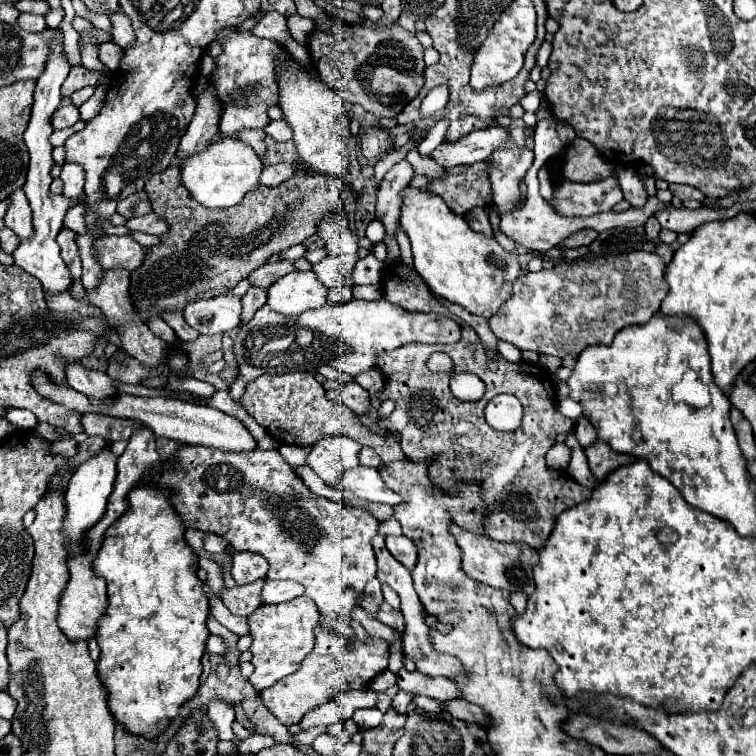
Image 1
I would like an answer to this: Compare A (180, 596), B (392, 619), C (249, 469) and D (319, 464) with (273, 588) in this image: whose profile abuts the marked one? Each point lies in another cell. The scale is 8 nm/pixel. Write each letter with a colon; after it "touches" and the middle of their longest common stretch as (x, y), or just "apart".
A: apart
B: apart
C: touches (290, 580)
D: apart

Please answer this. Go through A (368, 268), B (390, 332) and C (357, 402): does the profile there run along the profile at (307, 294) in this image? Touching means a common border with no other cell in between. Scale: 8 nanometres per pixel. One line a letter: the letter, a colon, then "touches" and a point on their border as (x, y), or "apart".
A: apart
B: touches (293, 315)
C: apart

